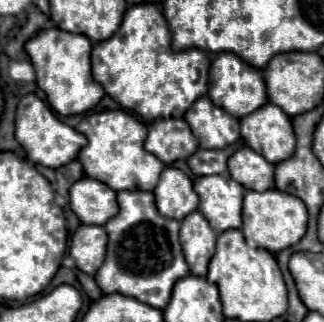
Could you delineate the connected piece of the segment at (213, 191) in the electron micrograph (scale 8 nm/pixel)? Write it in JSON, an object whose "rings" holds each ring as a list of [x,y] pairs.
{"rings":[[[221,173],[195,179],[193,189],[199,195],[199,211],[215,233],[241,227],[243,185],[233,181],[227,173]]]}

